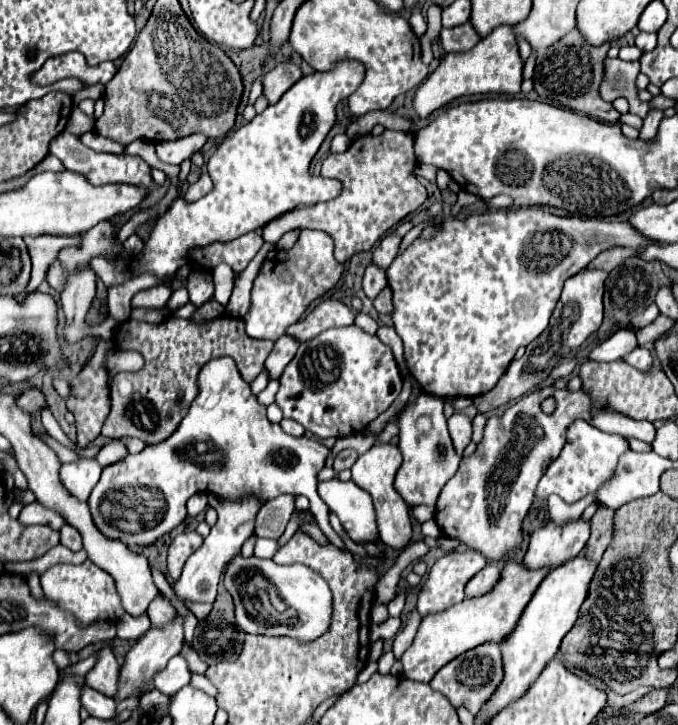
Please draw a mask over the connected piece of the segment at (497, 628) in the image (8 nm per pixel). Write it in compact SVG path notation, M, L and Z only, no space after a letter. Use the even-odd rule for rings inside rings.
M507 559L505 569L501 573L499 583L495 589L483 597L477 599L463 599L461 603L441 611L423 617L419 631L411 643L411 647L401 655L403 675L411 681L429 683L433 675L451 659L465 653L467 649L473 649L485 641L501 641L509 631L513 631L519 615L523 613L523 607L529 603L533 591L539 587L547 571L527 571L519 561Z

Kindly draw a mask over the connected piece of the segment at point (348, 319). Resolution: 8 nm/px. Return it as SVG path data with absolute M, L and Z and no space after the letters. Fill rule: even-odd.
M325 299L305 319L291 325L287 329L287 333L299 341L309 341L331 327L353 325L353 317L355 317L355 313L345 303L341 303L337 299Z

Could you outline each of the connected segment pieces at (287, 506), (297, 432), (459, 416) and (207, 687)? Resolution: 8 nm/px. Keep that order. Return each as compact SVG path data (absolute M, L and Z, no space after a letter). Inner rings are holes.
M290 494L280 495L265 501L265 505L259 509L259 515L255 519L255 533L257 537L279 539L295 510L295 496Z
M283 419L279 425L281 425L281 429L283 429L285 433L295 435L295 437L301 437L301 435L305 433L303 425L299 425L299 423L297 423L297 421L293 421L293 419Z
M453 413L451 419L447 421L449 425L449 433L453 439L453 447L457 455L463 455L463 449L469 445L471 441L471 421L465 413Z
M191 673L191 681L189 681L191 687L199 687L201 691L205 691L207 695L215 697L217 695L217 689L209 683L209 679L205 675L199 675L199 673Z

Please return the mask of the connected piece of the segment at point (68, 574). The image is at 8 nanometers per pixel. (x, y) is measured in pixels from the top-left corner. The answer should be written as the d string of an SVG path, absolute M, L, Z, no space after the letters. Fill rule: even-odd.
M89 559L83 561L81 565L53 565L40 575L40 584L43 587L45 597L55 603L59 609L71 613L79 625L87 627L95 621L117 621L125 611L119 603L117 591L115 591L115 581L113 577L99 569L95 563Z

